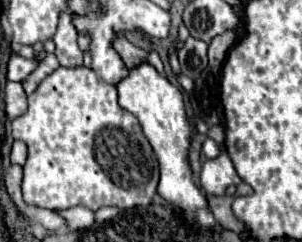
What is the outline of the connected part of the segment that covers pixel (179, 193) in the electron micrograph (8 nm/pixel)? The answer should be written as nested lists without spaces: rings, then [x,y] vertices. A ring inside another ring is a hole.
[[[148,61],[130,67],[128,75],[116,83],[118,103],[126,111],[138,117],[146,139],[150,141],[158,163],[160,163],[160,185],[158,193],[166,199],[168,205],[180,207],[190,217],[196,215],[196,209],[206,207],[206,197],[194,185],[192,171],[188,165],[188,149],[190,149],[190,125],[186,119],[186,109],[182,101],[182,93],[174,87],[166,75],[158,73]]]

